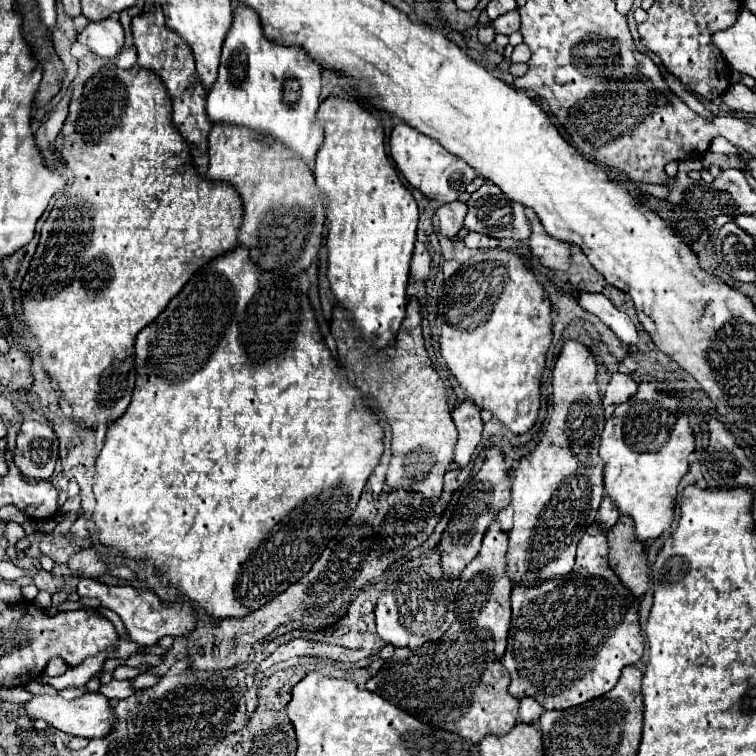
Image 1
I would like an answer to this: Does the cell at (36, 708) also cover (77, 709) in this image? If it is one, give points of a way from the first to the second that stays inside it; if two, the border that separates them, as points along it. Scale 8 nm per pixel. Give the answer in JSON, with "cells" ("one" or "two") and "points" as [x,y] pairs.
{"cells":"one","points":[[57,709]]}

